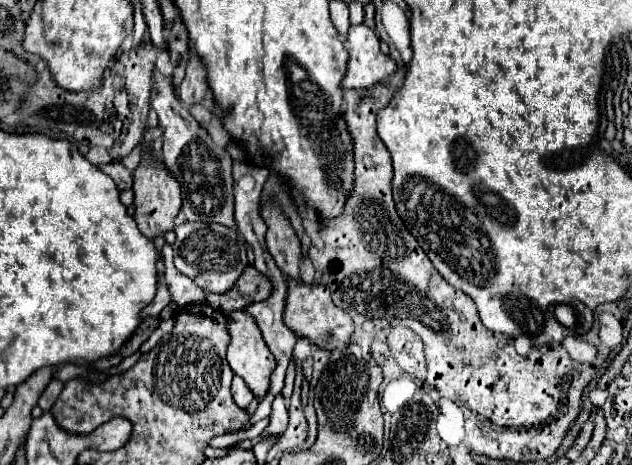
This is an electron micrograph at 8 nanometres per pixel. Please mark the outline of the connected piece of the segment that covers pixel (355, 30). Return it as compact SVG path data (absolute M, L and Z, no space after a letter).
M366 24L350 26L346 50L348 50L348 66L342 88L364 90L378 84L382 78L390 76L396 70L392 58L380 52L380 40L376 32Z

